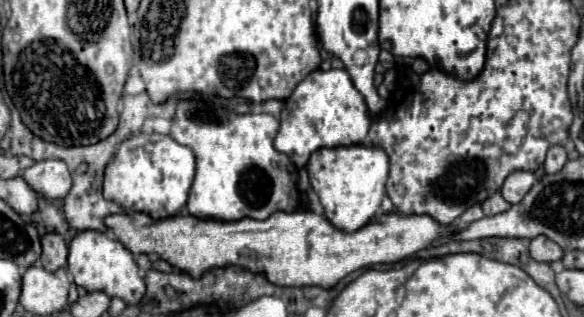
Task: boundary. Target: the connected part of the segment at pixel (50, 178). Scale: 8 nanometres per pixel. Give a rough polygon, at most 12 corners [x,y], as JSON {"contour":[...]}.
{"contour":[[60,159],[36,161],[20,175],[36,193],[60,199],[72,187]]}

